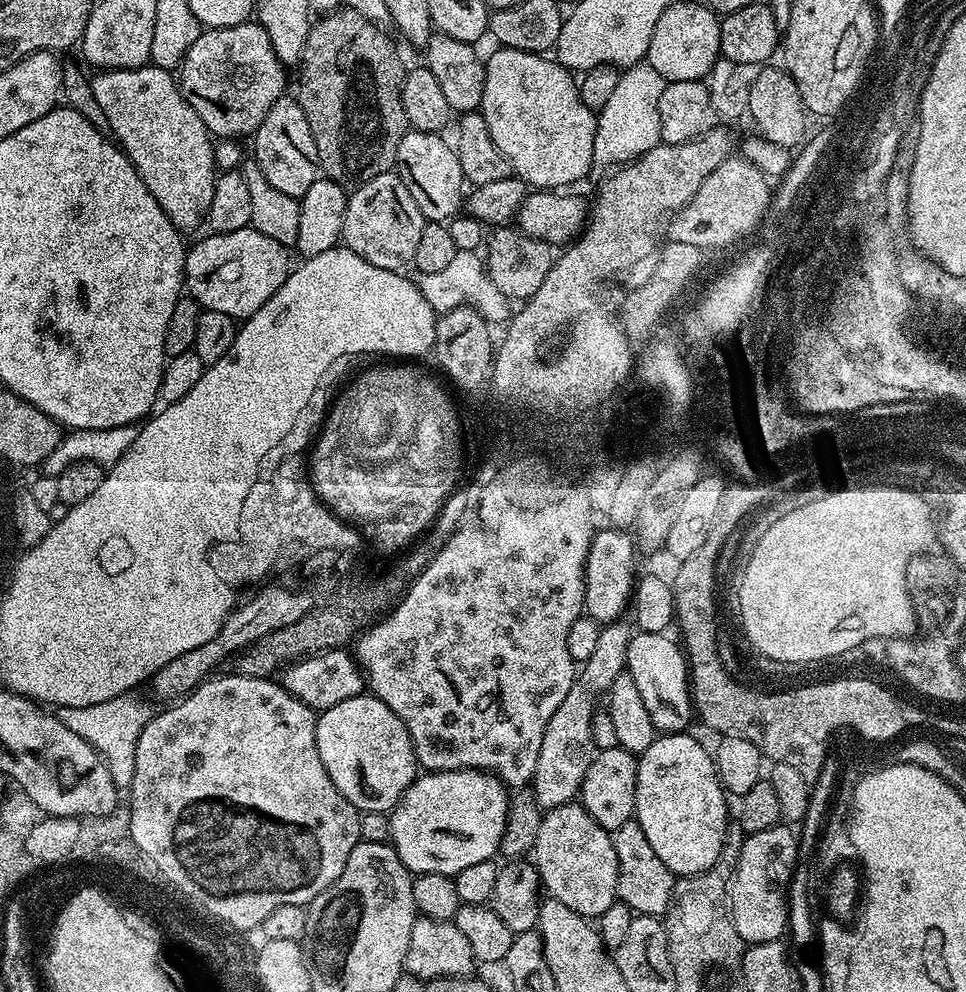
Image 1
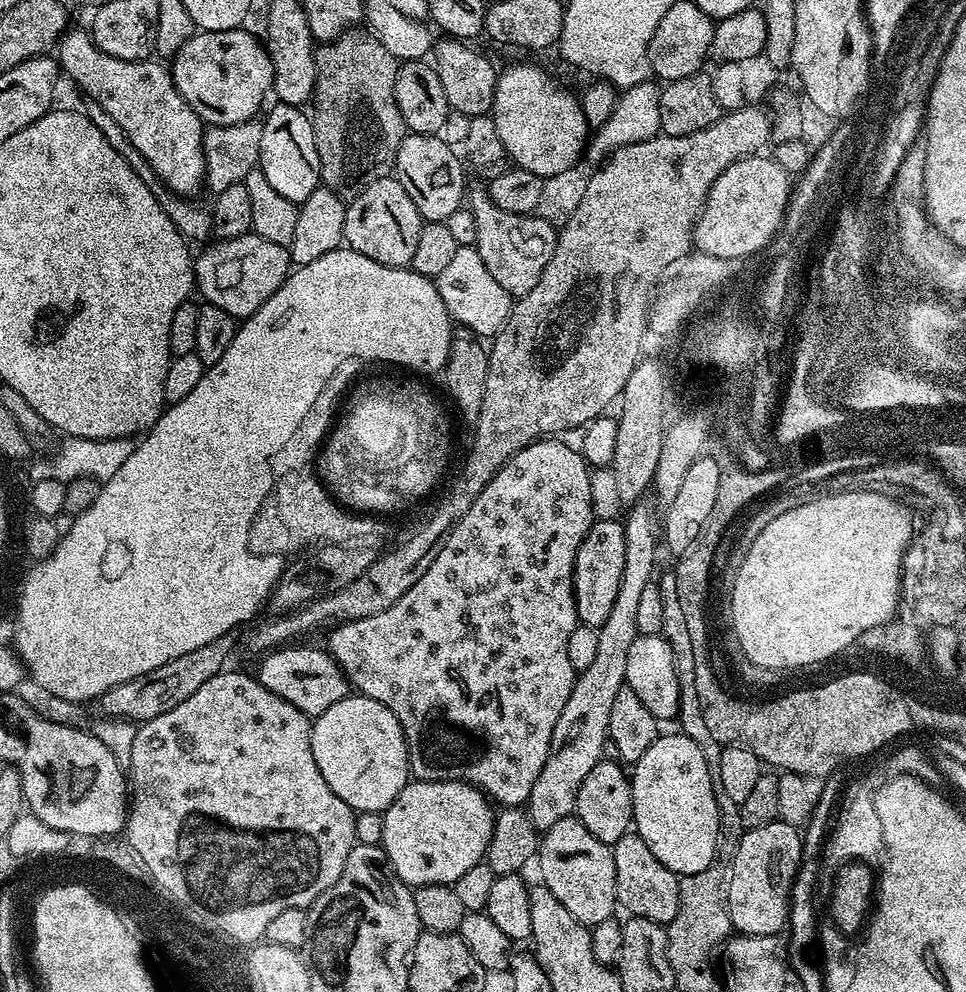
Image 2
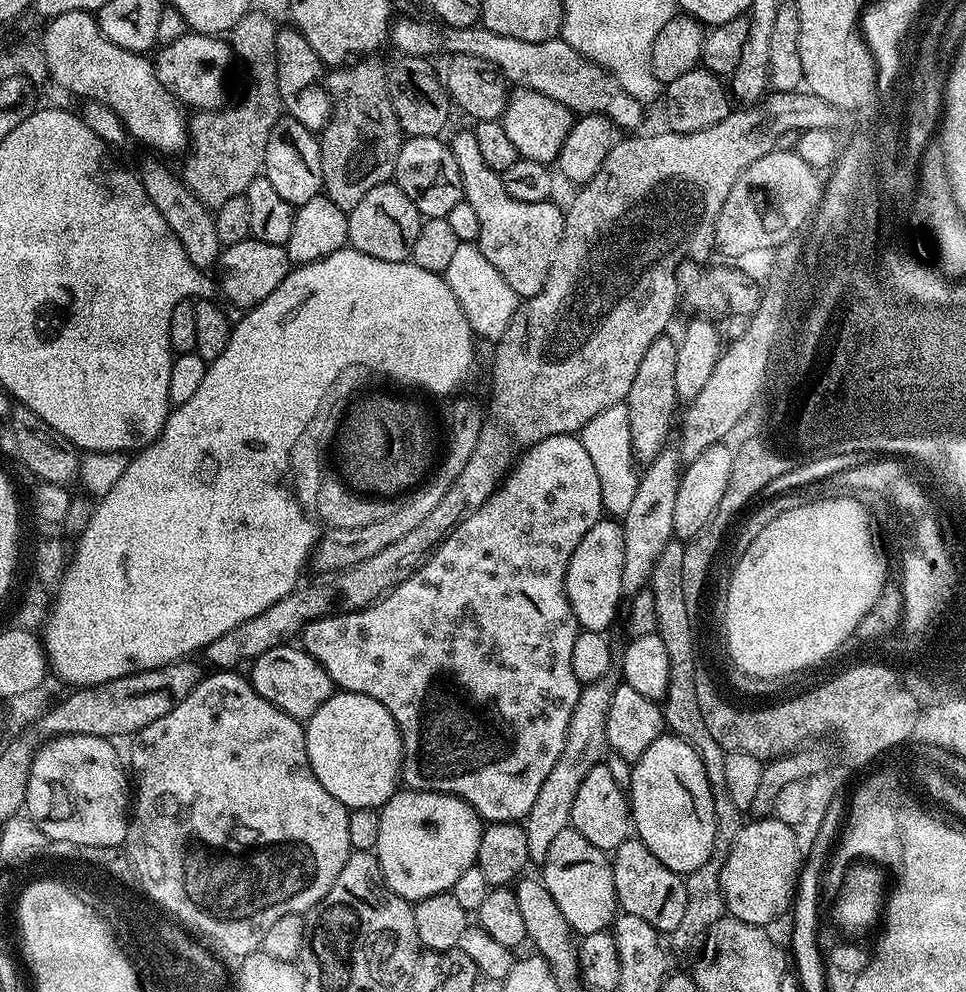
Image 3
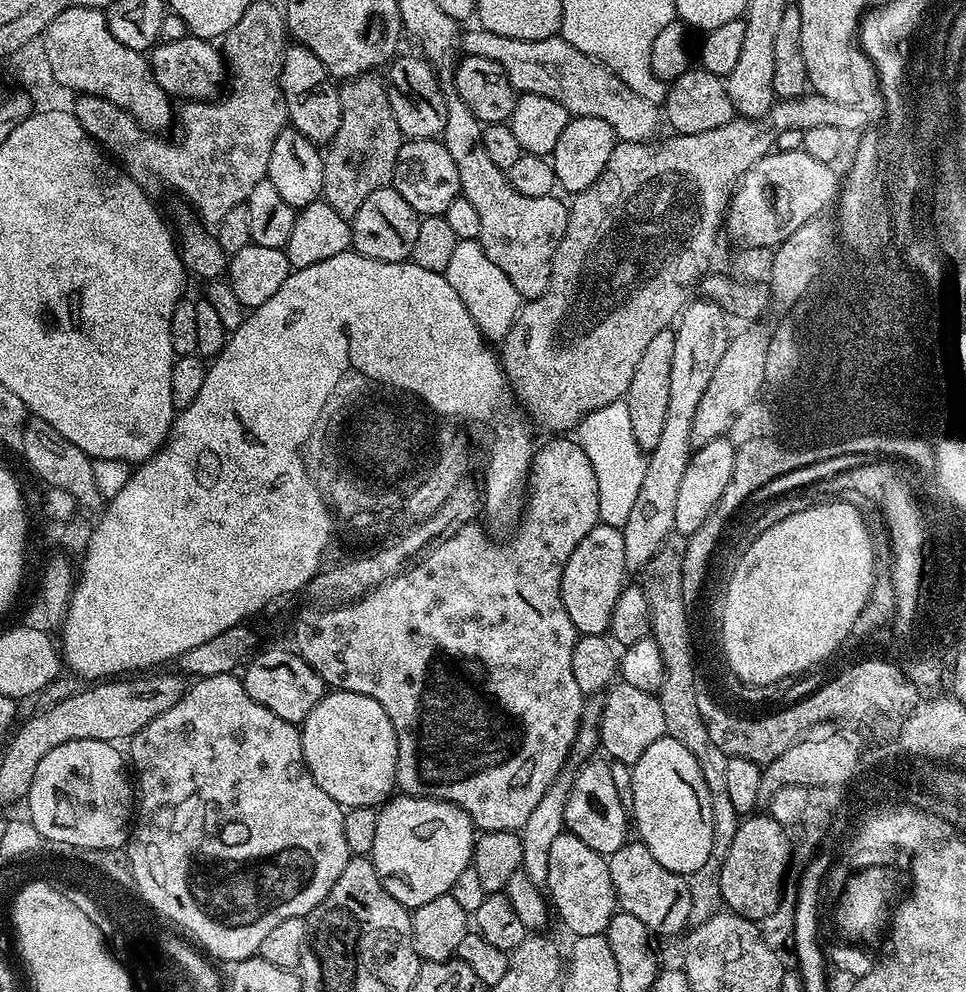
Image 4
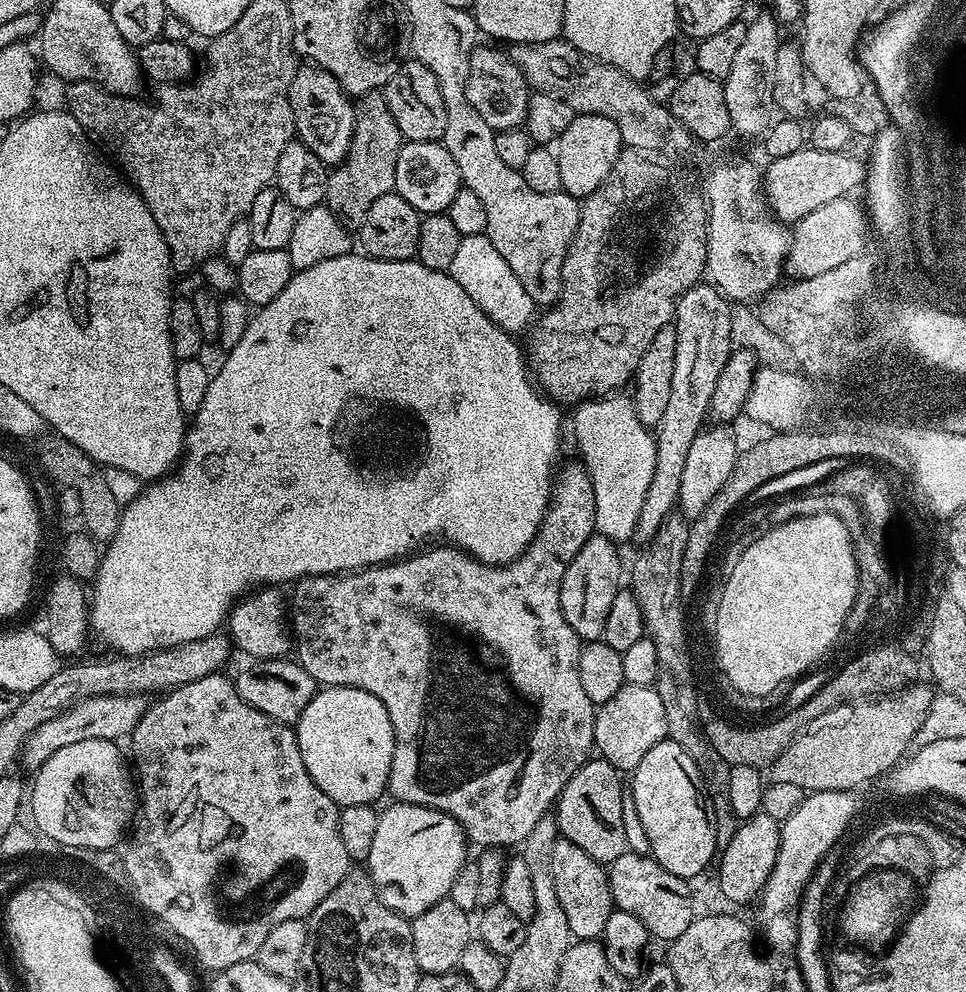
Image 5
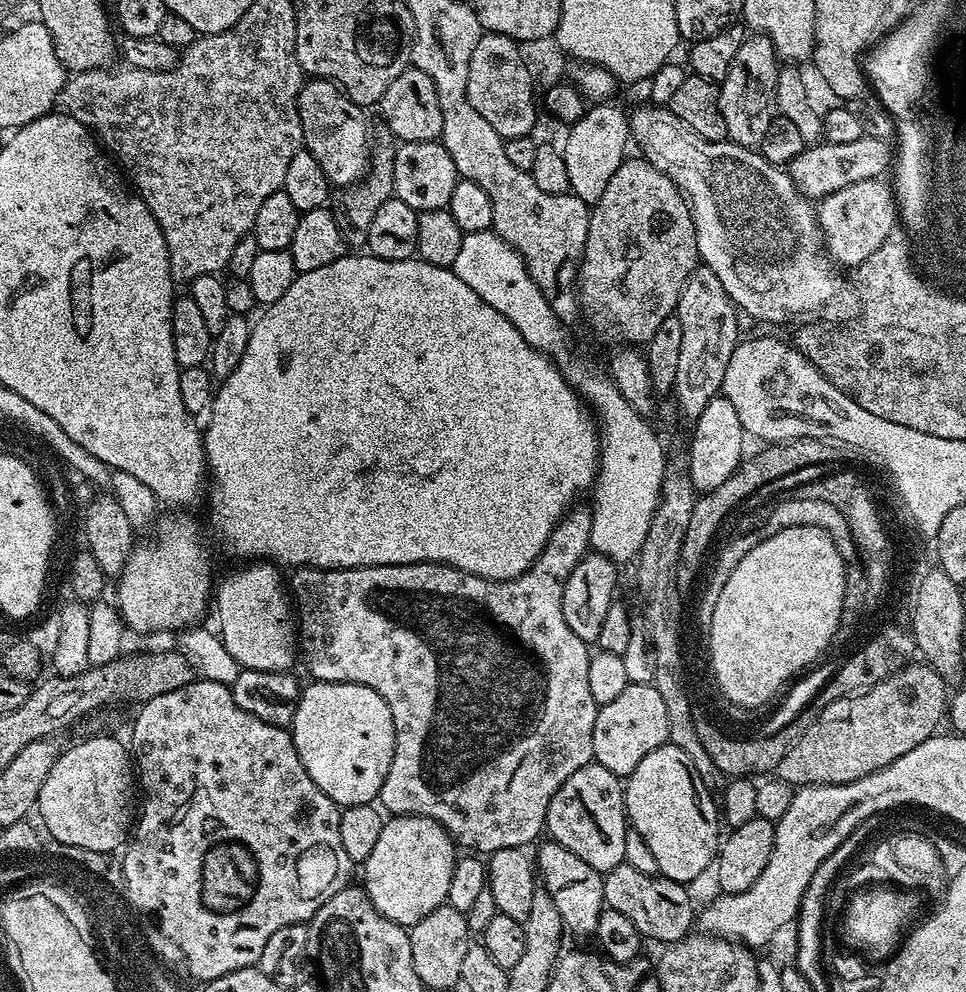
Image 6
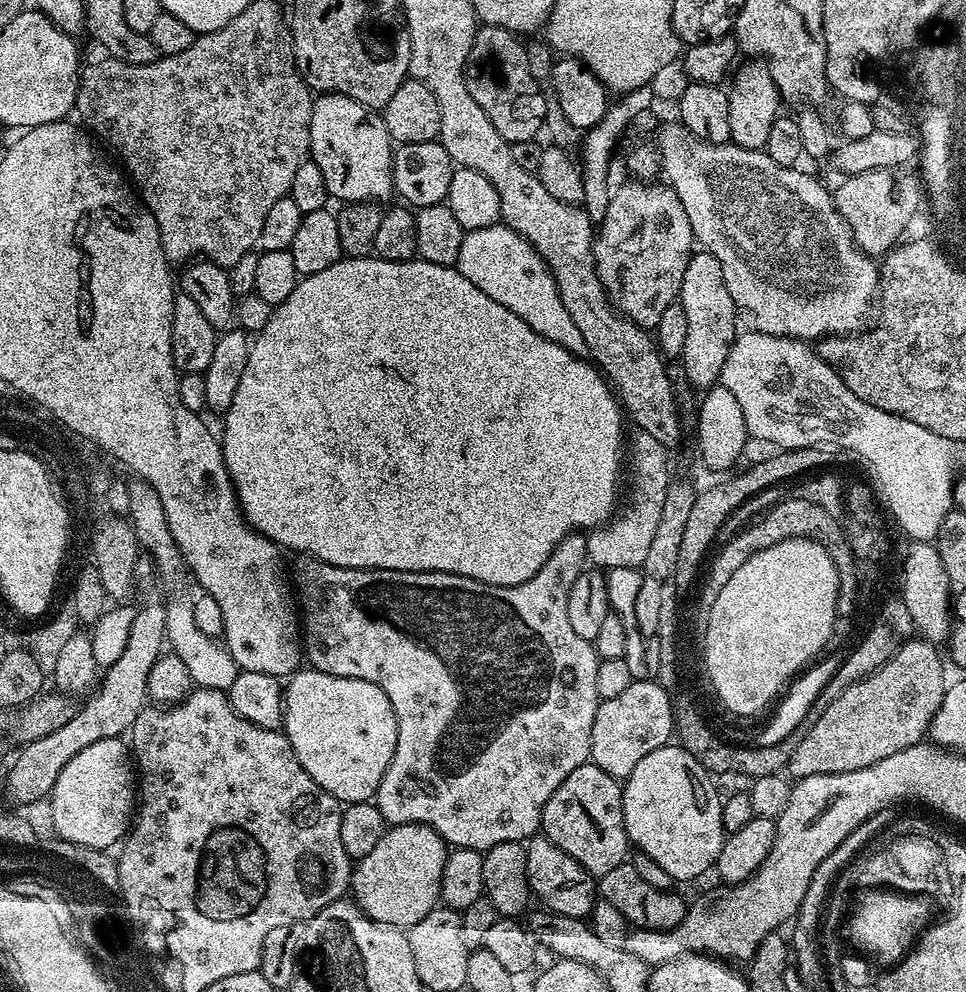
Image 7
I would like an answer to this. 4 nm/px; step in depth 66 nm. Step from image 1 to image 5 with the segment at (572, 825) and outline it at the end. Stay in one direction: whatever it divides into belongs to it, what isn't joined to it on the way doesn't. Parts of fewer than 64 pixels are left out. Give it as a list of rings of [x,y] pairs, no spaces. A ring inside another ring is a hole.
[[[560,838],[554,846],[552,873],[554,890],[558,890],[558,902],[562,902],[562,910],[566,910],[566,922],[570,922],[573,937],[576,940],[597,939],[606,926],[606,918],[610,918],[614,910],[607,867],[590,858],[586,850],[574,846],[574,842]]]

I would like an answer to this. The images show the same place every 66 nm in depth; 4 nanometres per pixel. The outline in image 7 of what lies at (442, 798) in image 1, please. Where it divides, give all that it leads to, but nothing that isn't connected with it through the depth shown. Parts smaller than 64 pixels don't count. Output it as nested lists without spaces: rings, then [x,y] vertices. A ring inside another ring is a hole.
[[[394,824],[382,834],[378,846],[356,865],[350,892],[364,913],[383,924],[410,929],[440,900],[440,883],[450,848],[425,824]]]

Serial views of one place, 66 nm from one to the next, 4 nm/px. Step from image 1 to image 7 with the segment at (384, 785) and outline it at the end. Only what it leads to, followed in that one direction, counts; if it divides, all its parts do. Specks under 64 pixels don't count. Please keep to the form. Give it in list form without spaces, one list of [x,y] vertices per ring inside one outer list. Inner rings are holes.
[[[311,666],[292,673],[287,681],[282,731],[302,770],[345,805],[375,797],[398,742],[396,715],[378,686],[365,680],[338,678]]]

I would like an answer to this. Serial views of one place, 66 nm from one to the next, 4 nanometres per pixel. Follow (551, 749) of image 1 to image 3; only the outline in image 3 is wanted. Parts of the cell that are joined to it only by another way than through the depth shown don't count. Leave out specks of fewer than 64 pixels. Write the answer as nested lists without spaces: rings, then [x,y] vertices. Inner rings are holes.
[[[665,450],[654,458],[639,473],[634,490],[634,499],[630,502],[630,510],[622,518],[624,526],[624,553],[622,554],[622,590],[624,596],[636,596],[644,588],[649,587],[654,570],[654,562],[666,550],[668,543],[674,539],[674,498],[678,498],[680,485],[681,459],[677,453]],[[605,674],[593,684],[585,684],[580,689],[580,697],[574,706],[574,714],[570,714],[570,726],[566,730],[566,742],[562,746],[562,754],[558,754],[558,762],[546,774],[546,782],[542,782],[542,790],[538,790],[538,798],[534,798],[534,806],[530,806],[527,816],[522,821],[526,834],[528,858],[532,862],[543,862],[548,859],[548,851],[557,834],[562,834],[572,823],[572,807],[574,798],[578,798],[578,786],[582,786],[582,778],[594,770],[594,766],[605,759],[609,751],[606,738],[606,714],[610,714],[610,698],[614,698],[617,677]]]

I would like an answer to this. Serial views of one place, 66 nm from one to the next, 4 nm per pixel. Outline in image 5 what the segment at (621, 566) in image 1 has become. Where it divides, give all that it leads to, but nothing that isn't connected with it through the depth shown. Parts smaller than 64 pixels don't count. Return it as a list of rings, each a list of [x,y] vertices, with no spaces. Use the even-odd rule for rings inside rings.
[[[594,534],[574,554],[574,562],[566,566],[566,574],[562,574],[560,587],[560,605],[566,622],[570,622],[570,630],[579,636],[581,641],[598,640],[603,637],[606,617],[610,605],[614,603],[614,594],[622,587],[620,581],[620,552],[615,543],[606,537]]]

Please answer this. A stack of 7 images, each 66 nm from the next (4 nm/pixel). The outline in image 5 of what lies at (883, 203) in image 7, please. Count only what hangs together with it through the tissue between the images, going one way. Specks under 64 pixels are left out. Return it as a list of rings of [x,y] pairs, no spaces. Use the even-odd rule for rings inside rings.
[[[853,197],[834,199],[795,223],[788,262],[791,269],[794,267],[803,278],[810,277],[833,267],[833,264],[839,265],[859,251],[860,245],[868,238],[870,222],[863,205],[855,200]]]

